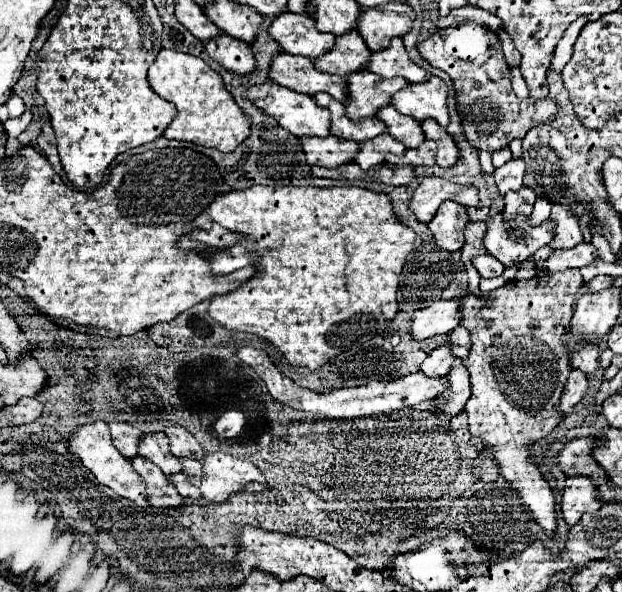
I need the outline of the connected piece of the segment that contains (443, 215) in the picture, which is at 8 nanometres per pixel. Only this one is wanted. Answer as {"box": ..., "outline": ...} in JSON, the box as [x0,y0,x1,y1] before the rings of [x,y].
{"box":[429,200,469,252],"outline":[[[447,200],[445,204],[441,204],[435,218],[429,222],[429,230],[433,232],[437,246],[447,252],[461,250],[465,244],[463,230],[467,226],[467,220],[469,220],[469,214],[465,206],[455,204],[453,200]]]}

